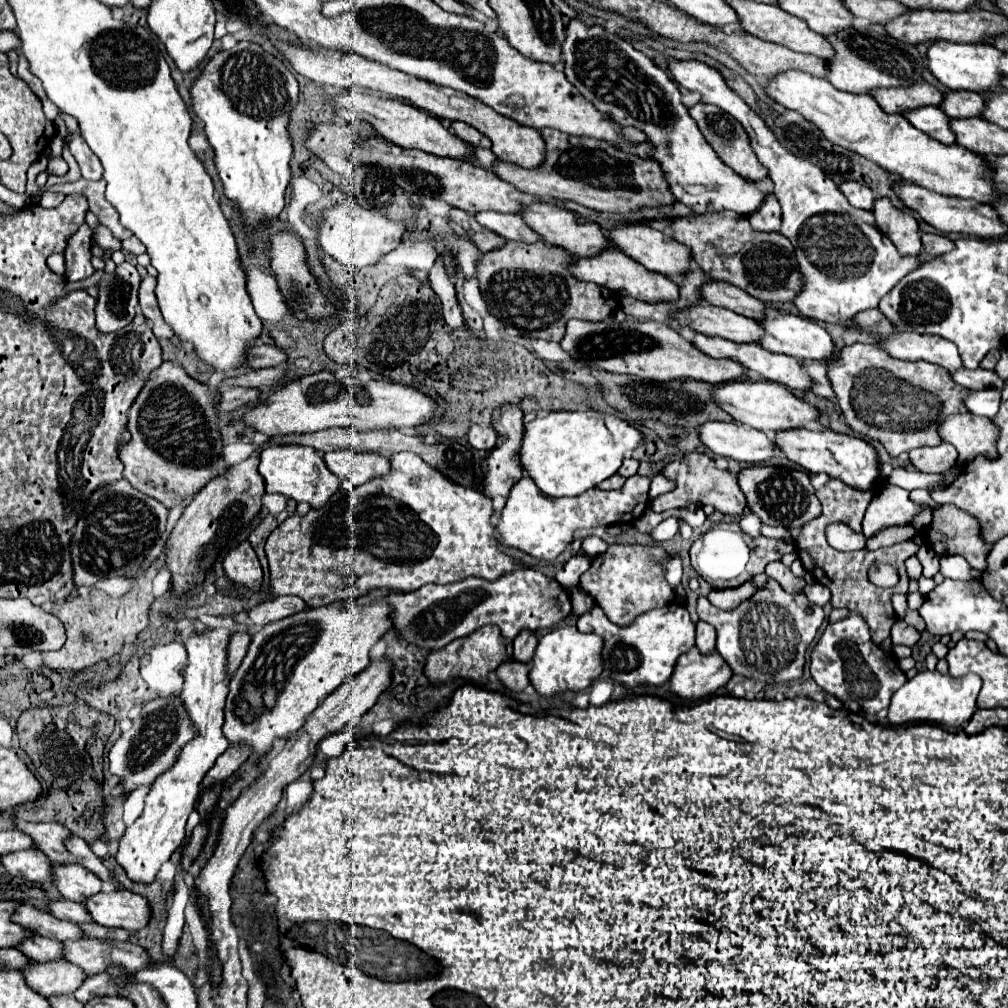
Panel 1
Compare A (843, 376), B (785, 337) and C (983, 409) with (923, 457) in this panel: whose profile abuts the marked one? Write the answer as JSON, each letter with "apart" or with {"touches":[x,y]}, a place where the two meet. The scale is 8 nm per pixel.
{"A":{"touches":[924,445]},"B":"apart","C":"apart"}

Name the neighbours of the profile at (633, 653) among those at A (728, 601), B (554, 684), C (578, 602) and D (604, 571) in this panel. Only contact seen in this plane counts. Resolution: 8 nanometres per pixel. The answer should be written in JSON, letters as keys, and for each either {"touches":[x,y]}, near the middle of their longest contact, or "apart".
{"A":"apart","B":{"touches":[601,648]},"C":{"touches":[588,611]},"D":{"touches":[634,619]}}

